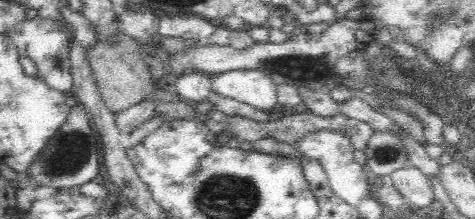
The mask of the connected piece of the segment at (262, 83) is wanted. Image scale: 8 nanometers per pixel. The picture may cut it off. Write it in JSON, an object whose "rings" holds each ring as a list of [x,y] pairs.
{"rings":[[[232,70],[211,77],[212,91],[224,99],[255,107],[258,111],[270,110],[276,101],[276,83],[260,70]]]}

